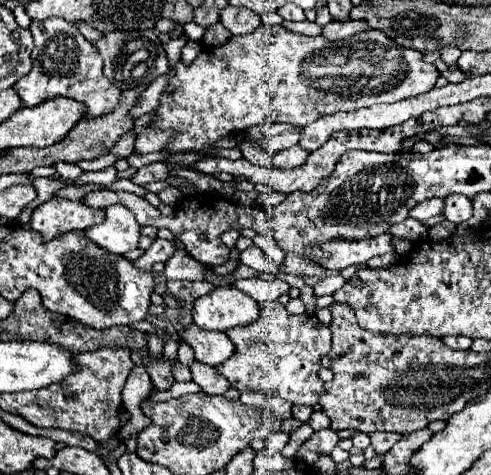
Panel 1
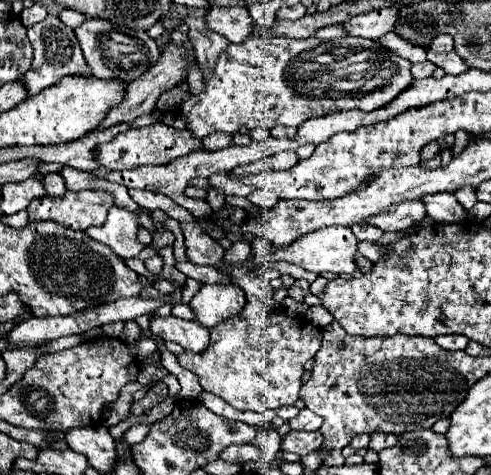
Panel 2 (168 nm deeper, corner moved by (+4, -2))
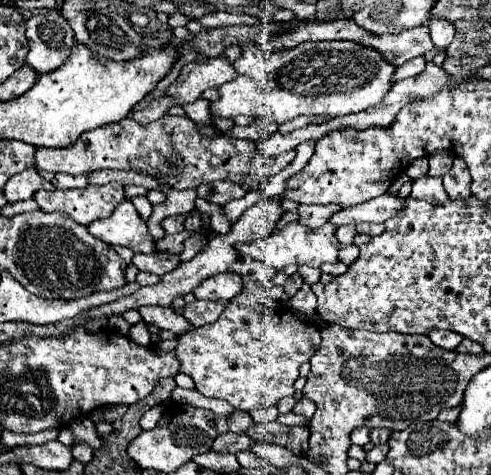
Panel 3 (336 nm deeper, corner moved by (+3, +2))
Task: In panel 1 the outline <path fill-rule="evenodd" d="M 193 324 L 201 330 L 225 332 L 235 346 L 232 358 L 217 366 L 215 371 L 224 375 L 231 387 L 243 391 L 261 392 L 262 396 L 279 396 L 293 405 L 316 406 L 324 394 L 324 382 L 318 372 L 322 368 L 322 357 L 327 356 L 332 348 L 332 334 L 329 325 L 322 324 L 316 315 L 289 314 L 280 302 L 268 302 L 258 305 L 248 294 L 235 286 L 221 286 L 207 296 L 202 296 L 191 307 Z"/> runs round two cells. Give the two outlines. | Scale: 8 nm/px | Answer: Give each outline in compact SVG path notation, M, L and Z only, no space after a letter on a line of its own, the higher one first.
M221 286L191 307L193 324L201 330L225 332L258 320L261 305L235 286Z
M280 302L261 305L258 320L247 326L227 332L235 346L232 358L217 366L215 371L224 375L231 387L243 391L261 392L262 396L279 396L293 405L316 406L324 394L324 382L318 372L322 357L332 348L329 325L322 324L316 315L289 314Z

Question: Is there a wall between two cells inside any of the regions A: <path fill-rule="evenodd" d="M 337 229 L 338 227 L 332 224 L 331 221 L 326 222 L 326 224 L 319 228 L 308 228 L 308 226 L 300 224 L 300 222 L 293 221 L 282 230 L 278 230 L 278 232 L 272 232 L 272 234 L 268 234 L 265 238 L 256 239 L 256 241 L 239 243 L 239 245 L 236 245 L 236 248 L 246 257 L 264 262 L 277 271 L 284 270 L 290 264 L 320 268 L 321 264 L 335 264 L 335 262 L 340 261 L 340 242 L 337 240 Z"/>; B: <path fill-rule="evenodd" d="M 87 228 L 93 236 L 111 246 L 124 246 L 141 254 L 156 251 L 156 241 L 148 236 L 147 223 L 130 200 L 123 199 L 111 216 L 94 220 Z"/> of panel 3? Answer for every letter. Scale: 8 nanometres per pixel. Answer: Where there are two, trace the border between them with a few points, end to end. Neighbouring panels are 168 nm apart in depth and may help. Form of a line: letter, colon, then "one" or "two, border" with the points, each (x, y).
A: one
B: one

